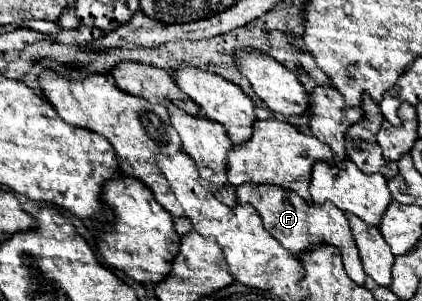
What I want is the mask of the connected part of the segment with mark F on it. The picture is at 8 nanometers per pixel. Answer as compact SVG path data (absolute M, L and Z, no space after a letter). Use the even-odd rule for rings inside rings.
M240 185L236 189L236 193L238 193L238 203L250 203L260 213L268 233L272 237L276 237L290 253L298 255L300 251L308 249L314 243L334 245L342 253L348 277L354 283L364 285L366 273L362 269L360 255L358 255L356 243L354 243L354 237L350 233L350 227L348 227L348 219L336 205L330 205L328 201L322 205L306 203L302 197L298 197L298 193L294 193L290 189L282 189L278 185Z

